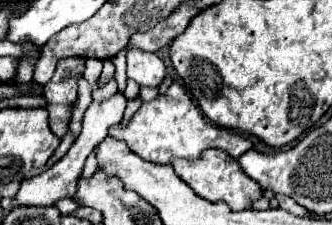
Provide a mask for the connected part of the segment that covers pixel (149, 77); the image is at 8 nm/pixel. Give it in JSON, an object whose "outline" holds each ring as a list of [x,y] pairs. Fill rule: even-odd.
{"outline":[[[130,48],[126,52],[128,60],[128,78],[136,80],[140,86],[160,86],[166,76],[164,62],[152,54],[138,48]]]}

